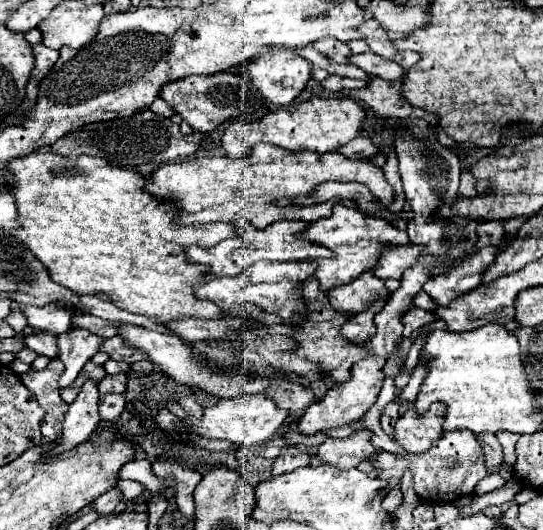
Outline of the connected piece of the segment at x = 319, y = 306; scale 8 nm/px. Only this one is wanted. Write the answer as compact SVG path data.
M311 277L305 283L305 305L309 305L309 317L305 323L301 323L301 331L293 333L291 337L297 341L295 353L301 357L307 357L323 367L323 373L333 379L333 383L345 383L351 379L351 367L355 361L361 359L365 347L357 345L353 341L347 341L341 335L341 327L353 317L351 311L335 311L327 299L327 293L321 289L317 277Z

